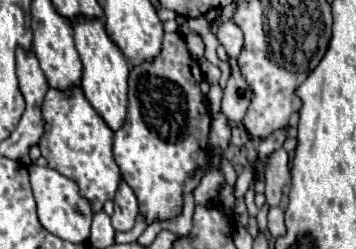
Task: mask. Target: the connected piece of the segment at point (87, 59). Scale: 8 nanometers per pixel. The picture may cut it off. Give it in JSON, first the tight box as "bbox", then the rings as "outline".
{"bbox":[74,16,128,130],"outline":[[[78,16],[74,20],[74,40],[76,48],[82,60],[82,80],[80,86],[94,106],[94,110],[106,120],[106,124],[112,130],[118,130],[126,118],[126,92],[128,92],[128,60],[122,54],[122,50],[114,44],[114,40],[108,36],[104,20],[102,18],[82,18]]]}

